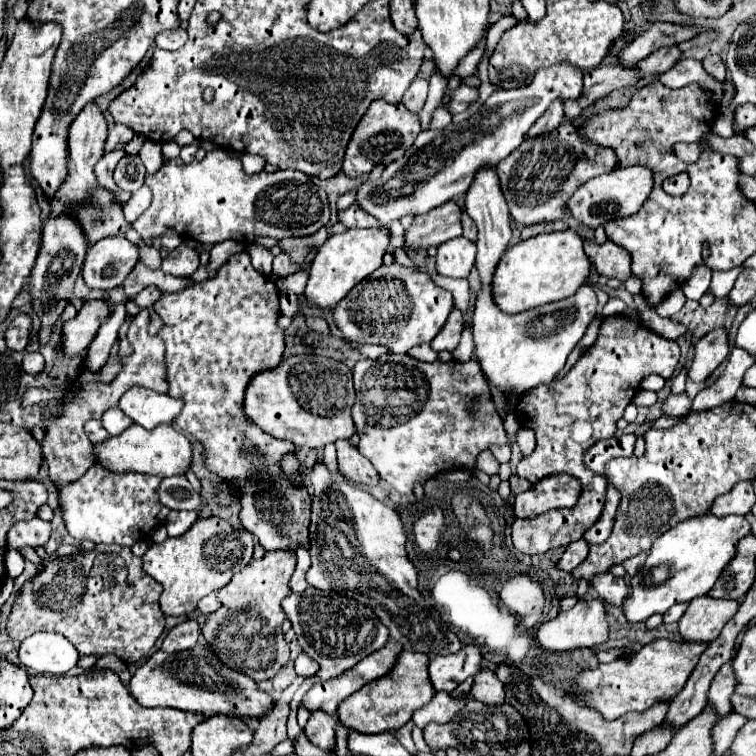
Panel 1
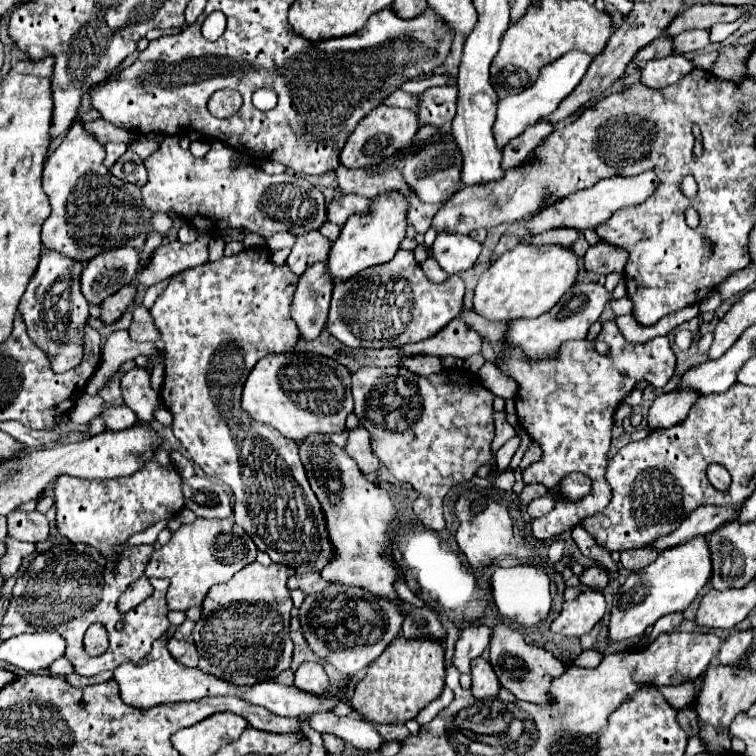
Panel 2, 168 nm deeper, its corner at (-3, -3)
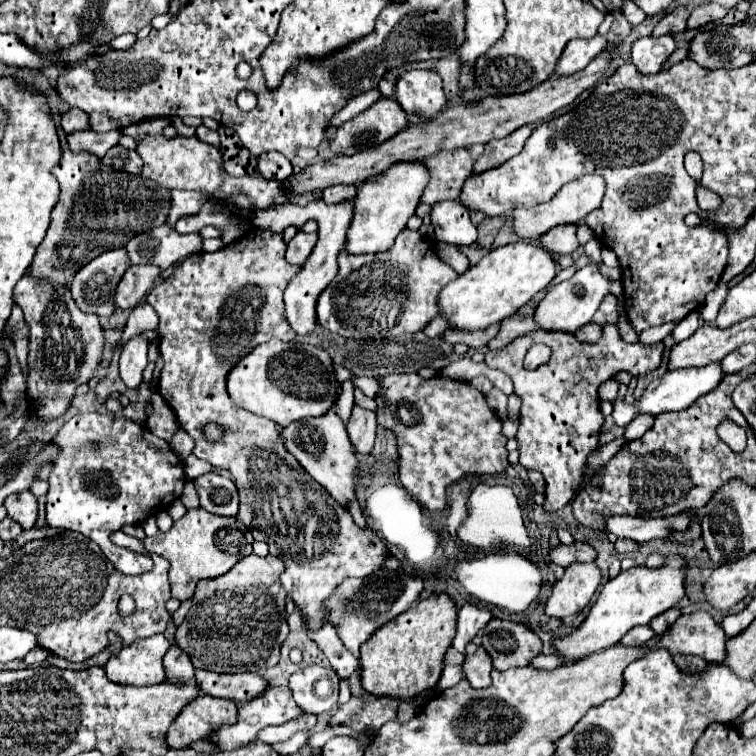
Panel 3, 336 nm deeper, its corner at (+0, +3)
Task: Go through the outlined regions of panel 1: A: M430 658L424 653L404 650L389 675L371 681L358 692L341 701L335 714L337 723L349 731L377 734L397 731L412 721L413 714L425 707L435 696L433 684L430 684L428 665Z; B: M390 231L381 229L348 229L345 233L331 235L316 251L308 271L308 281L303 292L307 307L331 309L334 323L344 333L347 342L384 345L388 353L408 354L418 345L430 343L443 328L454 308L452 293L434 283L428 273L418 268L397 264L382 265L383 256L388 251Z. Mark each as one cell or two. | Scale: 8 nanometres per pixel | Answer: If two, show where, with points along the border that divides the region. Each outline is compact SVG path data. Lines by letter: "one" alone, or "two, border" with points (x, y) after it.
A: one
B: two, border (382, 265), (358, 283), (332, 310)

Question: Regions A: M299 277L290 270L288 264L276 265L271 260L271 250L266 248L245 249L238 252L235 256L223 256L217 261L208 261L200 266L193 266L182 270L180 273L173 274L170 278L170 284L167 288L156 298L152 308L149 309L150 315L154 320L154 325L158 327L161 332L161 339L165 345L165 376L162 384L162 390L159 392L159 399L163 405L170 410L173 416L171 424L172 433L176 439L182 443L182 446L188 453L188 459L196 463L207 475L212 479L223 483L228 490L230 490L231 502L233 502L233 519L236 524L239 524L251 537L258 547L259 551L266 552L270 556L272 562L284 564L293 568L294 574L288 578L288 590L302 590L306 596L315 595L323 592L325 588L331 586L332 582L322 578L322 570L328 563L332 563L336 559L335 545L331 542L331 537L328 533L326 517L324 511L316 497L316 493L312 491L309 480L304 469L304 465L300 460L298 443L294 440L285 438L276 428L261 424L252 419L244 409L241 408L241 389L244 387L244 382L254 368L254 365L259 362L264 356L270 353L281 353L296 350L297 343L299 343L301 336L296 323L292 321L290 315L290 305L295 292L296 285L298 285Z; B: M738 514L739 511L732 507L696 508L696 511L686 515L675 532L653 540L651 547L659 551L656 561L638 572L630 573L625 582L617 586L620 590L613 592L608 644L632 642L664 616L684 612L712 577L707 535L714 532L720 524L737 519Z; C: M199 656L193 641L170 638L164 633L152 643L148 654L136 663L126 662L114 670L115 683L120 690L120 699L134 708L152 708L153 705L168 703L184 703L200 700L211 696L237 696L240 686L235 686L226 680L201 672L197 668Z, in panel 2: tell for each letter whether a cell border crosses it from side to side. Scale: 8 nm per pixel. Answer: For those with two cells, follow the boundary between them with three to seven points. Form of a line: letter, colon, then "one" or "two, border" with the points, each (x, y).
A: one
B: two, border (706, 537), (697, 535), (684, 543), (659, 551)
C: two, border (171, 638), (166, 642), (167, 650), (171, 657), (177, 663), (196, 667)

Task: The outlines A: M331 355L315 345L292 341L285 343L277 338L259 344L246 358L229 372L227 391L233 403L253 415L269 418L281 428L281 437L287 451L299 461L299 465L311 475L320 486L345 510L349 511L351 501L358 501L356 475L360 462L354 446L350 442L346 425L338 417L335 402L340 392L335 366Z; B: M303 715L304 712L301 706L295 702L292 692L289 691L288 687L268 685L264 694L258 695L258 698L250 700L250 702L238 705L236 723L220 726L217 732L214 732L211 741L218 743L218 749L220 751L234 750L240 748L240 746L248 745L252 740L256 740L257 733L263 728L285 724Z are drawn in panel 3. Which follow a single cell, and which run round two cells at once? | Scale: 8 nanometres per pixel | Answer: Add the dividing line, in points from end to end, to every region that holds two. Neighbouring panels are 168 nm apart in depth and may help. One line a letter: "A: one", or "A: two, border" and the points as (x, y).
A: two, border (334, 406), (323, 414), (292, 421), (281, 429)
B: one

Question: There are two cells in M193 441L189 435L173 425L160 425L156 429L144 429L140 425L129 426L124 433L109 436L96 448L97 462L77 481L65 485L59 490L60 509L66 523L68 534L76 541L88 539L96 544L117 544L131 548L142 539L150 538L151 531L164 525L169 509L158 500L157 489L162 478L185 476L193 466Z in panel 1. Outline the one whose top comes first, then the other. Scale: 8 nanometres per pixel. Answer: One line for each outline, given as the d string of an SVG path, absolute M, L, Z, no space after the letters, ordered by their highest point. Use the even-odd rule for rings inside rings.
M140 425L129 426L124 433L109 436L96 448L97 462L116 472L135 471L149 476L169 478L185 476L193 466L193 441L189 435L173 425L160 425L156 429L144 429Z
M96 462L81 478L58 492L68 534L78 542L88 539L96 544L117 544L129 548L142 539L150 538L151 531L164 525L170 512L158 500L157 489L161 480L162 477L135 471L116 472Z

